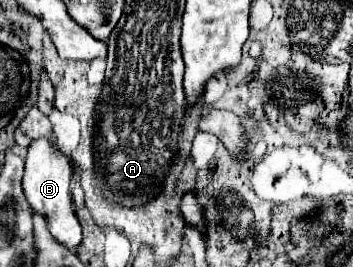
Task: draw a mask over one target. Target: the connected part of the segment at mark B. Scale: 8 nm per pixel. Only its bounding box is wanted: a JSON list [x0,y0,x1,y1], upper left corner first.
[22,138,82,250]

